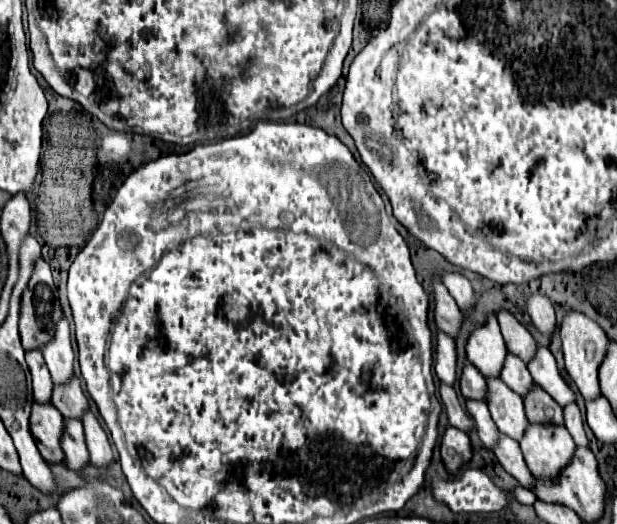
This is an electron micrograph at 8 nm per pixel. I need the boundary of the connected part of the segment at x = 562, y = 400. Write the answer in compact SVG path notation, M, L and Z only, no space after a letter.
M545 346L537 348L537 354L531 360L531 364L527 364L527 368L529 368L535 384L539 384L555 402L559 402L561 406L575 402L575 392L561 378L559 370L557 370L557 362Z

